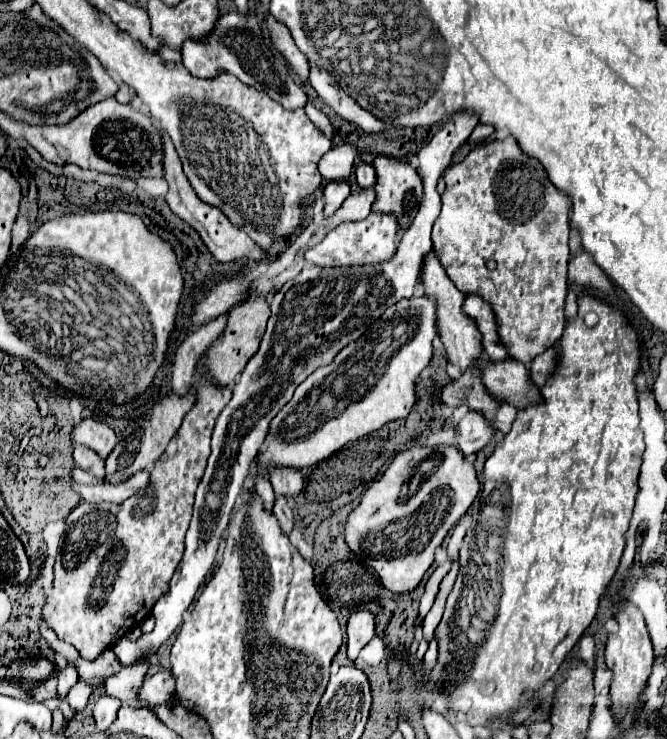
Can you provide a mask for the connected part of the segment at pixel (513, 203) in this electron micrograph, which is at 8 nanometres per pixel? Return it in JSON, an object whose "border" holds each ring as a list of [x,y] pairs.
{"border":[[[512,136],[474,148],[462,162],[444,172],[444,182],[446,192],[442,194],[442,212],[432,230],[434,254],[458,290],[482,296],[492,304],[498,320],[498,334],[508,348],[510,358],[528,364],[554,346],[566,328],[564,298],[570,198],[552,186],[540,162],[526,156]]]}

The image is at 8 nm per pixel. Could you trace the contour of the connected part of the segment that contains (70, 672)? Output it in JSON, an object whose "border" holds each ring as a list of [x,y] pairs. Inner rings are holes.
{"border":[[[68,662],[68,666],[66,666],[66,668],[60,672],[60,676],[58,676],[56,698],[58,698],[58,700],[64,700],[64,694],[68,694],[70,686],[72,686],[72,684],[76,684],[76,682],[78,682],[78,672],[76,672],[74,664],[72,664],[72,662]]]}

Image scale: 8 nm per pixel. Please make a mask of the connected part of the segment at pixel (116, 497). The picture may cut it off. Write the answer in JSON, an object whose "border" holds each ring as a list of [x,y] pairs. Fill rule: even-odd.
{"border":[[[74,468],[72,486],[86,502],[124,502],[126,498],[130,498],[132,494],[136,494],[144,486],[148,486],[148,470],[142,470],[142,472],[134,474],[132,478],[114,486],[114,484],[94,478],[92,474],[88,474],[80,468]]]}

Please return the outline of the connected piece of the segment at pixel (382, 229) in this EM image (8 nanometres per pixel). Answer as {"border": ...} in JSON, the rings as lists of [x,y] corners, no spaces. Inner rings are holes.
{"border":[[[370,212],[360,222],[344,222],[338,228],[334,228],[332,232],[328,232],[328,236],[320,244],[316,244],[314,248],[310,248],[306,252],[306,260],[314,266],[320,266],[320,268],[326,268],[326,266],[330,266],[330,268],[374,266],[380,262],[388,262],[396,254],[398,232],[400,232],[400,224],[396,222],[394,214]]]}

